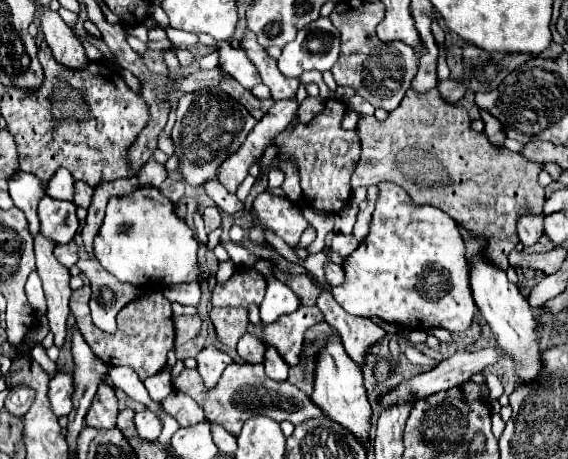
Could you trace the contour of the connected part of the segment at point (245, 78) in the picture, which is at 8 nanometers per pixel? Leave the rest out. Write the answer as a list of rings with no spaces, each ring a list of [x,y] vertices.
[[[204,33],[199,34],[198,39],[201,42],[209,42],[209,45],[218,51],[219,67],[225,69],[245,89],[253,89],[257,83],[261,83],[255,65],[247,59],[247,55],[245,55],[245,51],[241,47],[235,49],[229,43],[215,40],[210,35]]]

